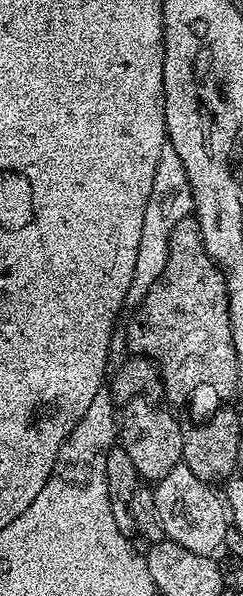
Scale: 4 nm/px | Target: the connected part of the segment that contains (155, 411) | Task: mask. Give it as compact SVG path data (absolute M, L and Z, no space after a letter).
M135 399L123 404L118 419L118 443L126 449L126 453L130 453L130 461L134 461L134 469L141 480L158 481L166 477L170 469L181 466L185 428L180 427L179 421L167 409L167 406L151 403L149 399Z

